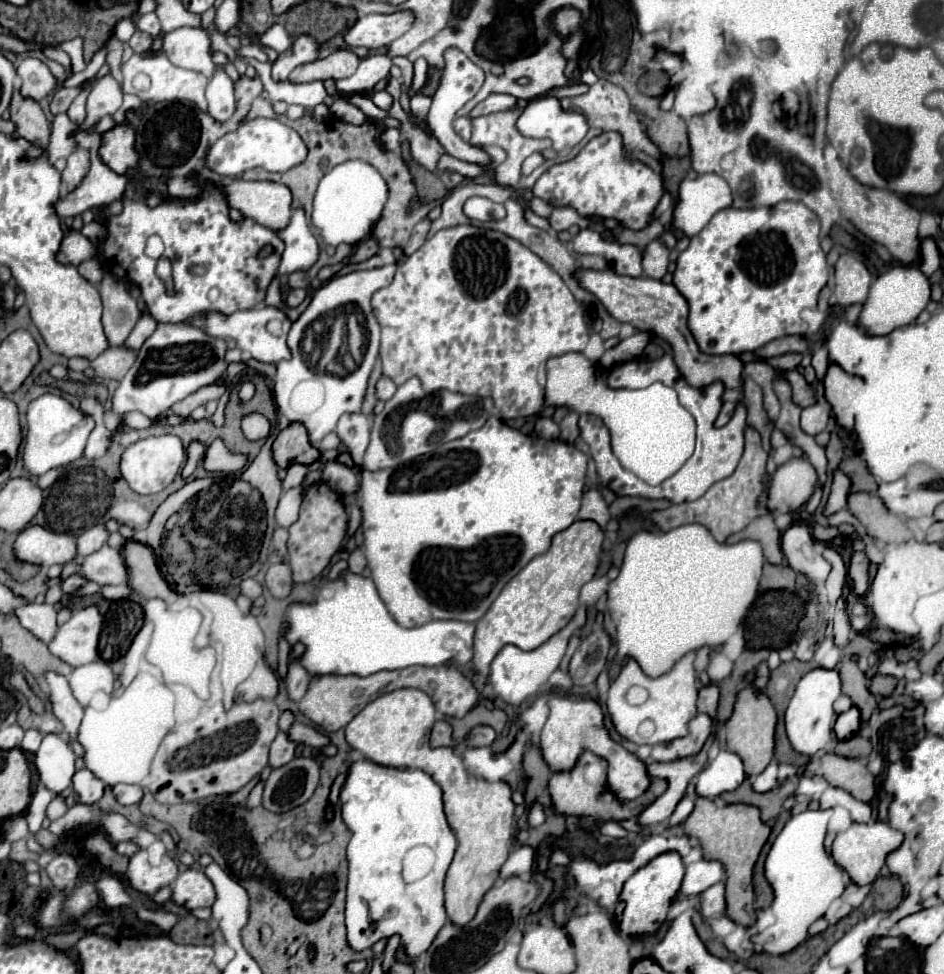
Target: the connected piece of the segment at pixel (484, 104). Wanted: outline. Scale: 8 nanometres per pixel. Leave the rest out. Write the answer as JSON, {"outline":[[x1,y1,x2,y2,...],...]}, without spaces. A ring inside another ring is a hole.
{"outline":[[489,95,485,101,481,101,479,105,475,105,469,113,469,119,479,117,479,115,489,115,489,113,497,113,497,111,505,111,511,109,515,105,515,97,511,95]]}

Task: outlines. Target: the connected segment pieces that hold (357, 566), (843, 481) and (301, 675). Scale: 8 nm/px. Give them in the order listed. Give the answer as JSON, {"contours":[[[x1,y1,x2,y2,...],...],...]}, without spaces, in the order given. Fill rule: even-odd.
{"contours":[[[357,547,355,551,351,551,351,555,349,555,347,563,349,563,349,569,351,569,351,571,355,571,355,573,363,573,363,569,365,569,365,565,367,565,365,555,361,553,361,549,359,549,359,547]],[[835,471,833,473,833,483,831,483,831,493,829,493,829,499,825,503,825,509,823,513,825,515,831,515,839,509,845,509,847,507,847,495,849,495,849,487,851,487,851,481,849,477,843,473,843,471]],[[291,661,289,663,289,673,287,673,287,679,285,679,285,687,287,687,287,693,289,693,289,699,291,701,299,701,307,687,309,687,309,675,307,671,303,671,303,667,299,667,299,663]]]}

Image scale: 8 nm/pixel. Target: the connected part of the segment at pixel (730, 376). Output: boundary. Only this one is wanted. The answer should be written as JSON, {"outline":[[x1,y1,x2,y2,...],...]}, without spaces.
{"outline":[[577,269,573,273,573,279,577,279,577,283,587,289,589,293,593,293,607,309,607,313,621,321,621,323,631,323,635,329,639,331,649,331,657,337,663,337,671,343,673,353,675,353,675,363,679,367,679,371,683,373,683,377,689,381,689,385,693,387,705,387,713,381,723,381,727,391,723,395,723,409,715,421,717,427,723,427,733,411,735,405,741,401,741,371,743,371,743,363,735,357,735,355,721,355,721,357,713,357,713,355,703,355,691,335,691,331,687,329,687,301,679,295,679,291,673,285,655,281,651,277,621,277,611,269,603,269,603,271,593,271,593,269]]}

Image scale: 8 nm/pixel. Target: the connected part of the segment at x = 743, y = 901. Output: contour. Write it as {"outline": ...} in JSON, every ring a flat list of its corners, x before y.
{"outline":[[699,797,695,801,693,813,683,821,683,831,689,837,699,839,703,847,703,857,705,859,717,859,723,863,727,871,727,881,725,881,725,903,727,903,727,917,735,921,737,925,751,927,755,923,755,893,751,885,751,875,753,875,753,865,759,857,761,847,765,845,771,829,759,819,759,809,753,805,717,805,711,799]]}

